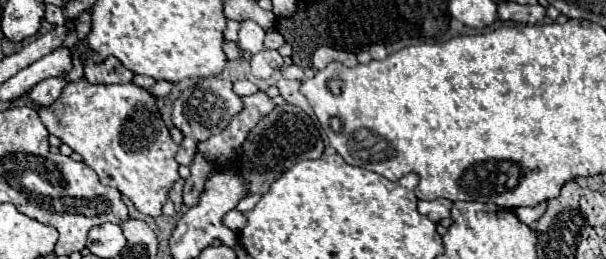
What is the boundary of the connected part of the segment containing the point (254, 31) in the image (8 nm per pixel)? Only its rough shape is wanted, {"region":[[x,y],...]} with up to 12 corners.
{"region":[[240,22],[238,46],[246,60],[262,50],[264,30]]}

